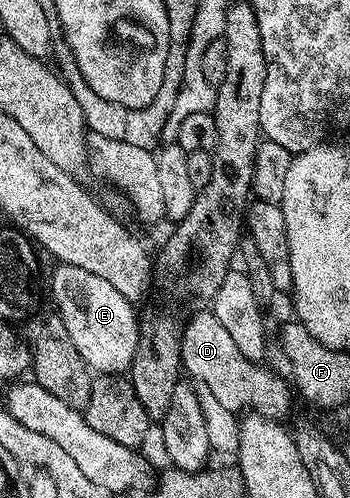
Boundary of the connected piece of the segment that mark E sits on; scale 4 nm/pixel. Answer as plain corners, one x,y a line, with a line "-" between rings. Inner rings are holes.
65,264
55,267
50,274
50,294
58,305
57,317
64,320
64,328
68,328
72,344
76,344
76,352
80,352
86,365
99,375
118,376
129,371
138,343
140,321
139,315
134,315
135,303
120,296
108,280
92,276
92,272
84,272
84,268

